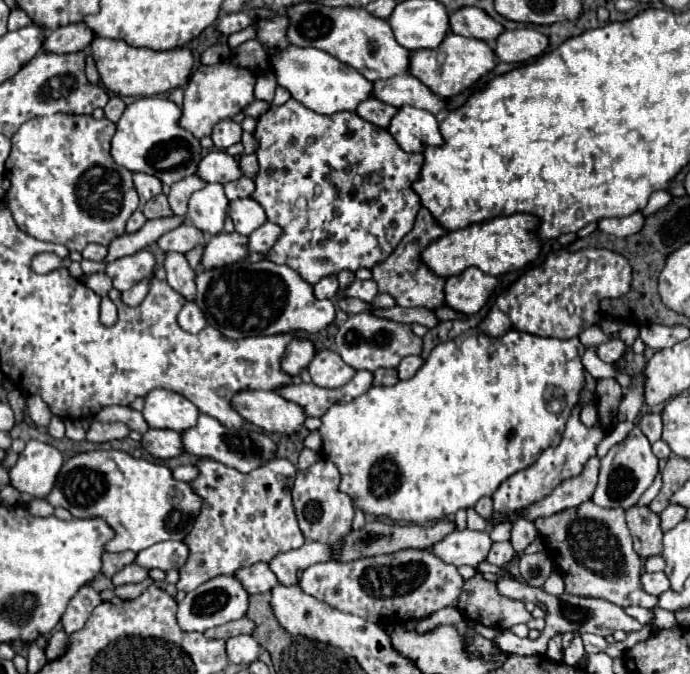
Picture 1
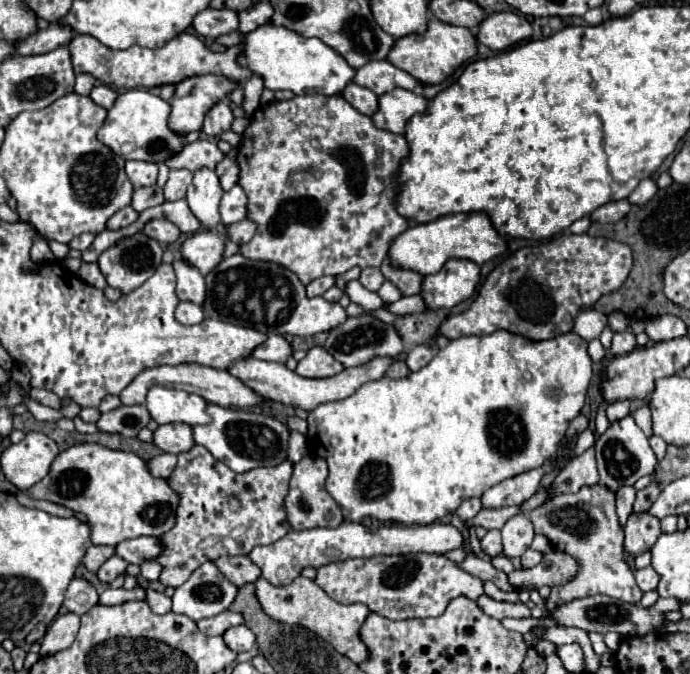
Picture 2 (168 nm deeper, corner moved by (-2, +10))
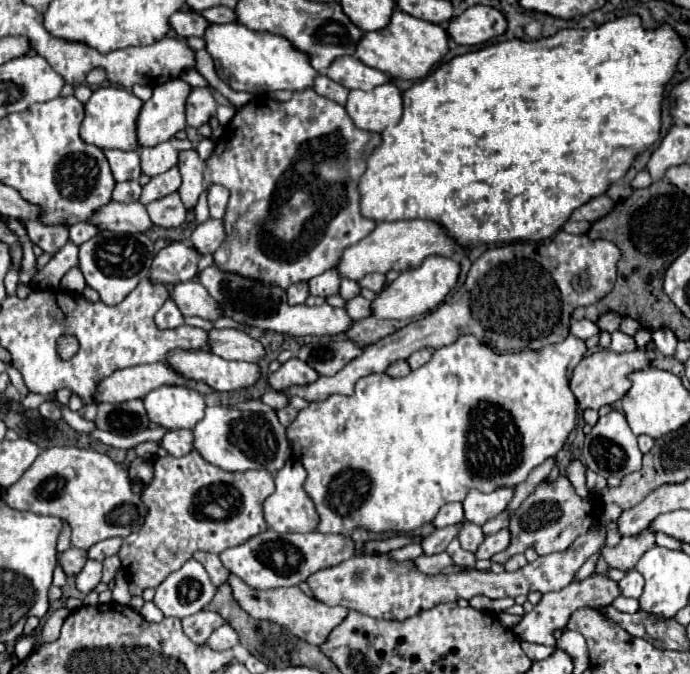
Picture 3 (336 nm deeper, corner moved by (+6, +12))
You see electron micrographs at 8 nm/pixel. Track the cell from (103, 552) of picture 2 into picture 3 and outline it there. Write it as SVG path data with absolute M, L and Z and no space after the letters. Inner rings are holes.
M69 548L67 552L59 552L59 554L57 554L57 564L63 568L63 572L65 572L67 576L79 574L85 562L87 562L87 556L85 556L85 552L79 550L79 548Z

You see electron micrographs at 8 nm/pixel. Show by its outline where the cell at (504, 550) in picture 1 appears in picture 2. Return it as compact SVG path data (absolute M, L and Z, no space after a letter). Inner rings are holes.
M489 530L487 536L481 540L481 548L489 554L489 556L497 556L503 552L503 544L501 544L501 534L499 530Z

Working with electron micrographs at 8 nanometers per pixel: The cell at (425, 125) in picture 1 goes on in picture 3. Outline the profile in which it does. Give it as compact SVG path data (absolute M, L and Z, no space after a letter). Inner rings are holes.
M391 82L367 92L351 90L345 110L357 128L369 132L383 132L387 126L393 126L401 120L401 90Z

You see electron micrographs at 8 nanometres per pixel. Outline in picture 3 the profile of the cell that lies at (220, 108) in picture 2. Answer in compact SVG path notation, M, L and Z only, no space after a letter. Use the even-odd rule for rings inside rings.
M191 88L185 108L187 108L187 124L193 128L199 128L201 124L209 122L215 116L217 102L213 100L207 88Z

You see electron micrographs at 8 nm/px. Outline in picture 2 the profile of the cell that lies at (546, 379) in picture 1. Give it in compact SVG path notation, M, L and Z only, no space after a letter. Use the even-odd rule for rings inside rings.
M497 330L487 336L463 336L457 340L449 340L445 348L441 348L435 358L421 370L411 372L405 378L391 380L387 376L363 384L353 396L337 402L327 402L317 406L315 410L309 412L309 450L321 458L327 460L329 464L329 478L327 478L327 490L335 498L335 502L343 508L343 516L349 522L361 522L365 516L377 518L381 522L401 522L401 524L431 524L439 518L443 518L449 512L455 512L465 498L481 496L487 488L503 482L505 478L517 476L525 470L541 466L547 458L555 456L561 440L569 428L569 422L581 412L585 404L585 394L587 386L591 382L591 358L587 354L587 342L577 336L575 332L559 334L551 340L529 340L519 334L507 332L507 330Z

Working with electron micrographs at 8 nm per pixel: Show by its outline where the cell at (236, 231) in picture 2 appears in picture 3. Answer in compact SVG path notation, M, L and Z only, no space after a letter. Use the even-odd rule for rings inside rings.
M207 220L205 224L199 224L191 238L189 238L189 244L203 256L203 254L213 254L219 244L223 242L225 238L225 228L223 228L223 222L221 220Z

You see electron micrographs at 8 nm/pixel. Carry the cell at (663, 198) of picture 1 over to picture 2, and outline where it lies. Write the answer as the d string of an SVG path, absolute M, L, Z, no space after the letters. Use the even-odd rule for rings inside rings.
M645 178L639 182L639 186L631 192L631 196L627 198L631 204L647 204L655 194L657 194L657 184L651 178Z

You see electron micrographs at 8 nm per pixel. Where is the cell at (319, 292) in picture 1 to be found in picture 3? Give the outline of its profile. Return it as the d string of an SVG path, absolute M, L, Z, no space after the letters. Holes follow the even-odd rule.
M299 282L299 284L293 284L287 288L287 302L289 304L303 304L309 296L309 290L307 290L307 282Z

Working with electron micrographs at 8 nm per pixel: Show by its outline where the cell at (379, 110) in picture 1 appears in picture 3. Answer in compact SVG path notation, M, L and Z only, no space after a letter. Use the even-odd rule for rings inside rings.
M315 76L313 90L315 90L319 96L325 96L325 98L331 98L331 100L339 102L341 106L347 102L347 94L349 94L347 88L343 88L341 84L329 80L327 76Z

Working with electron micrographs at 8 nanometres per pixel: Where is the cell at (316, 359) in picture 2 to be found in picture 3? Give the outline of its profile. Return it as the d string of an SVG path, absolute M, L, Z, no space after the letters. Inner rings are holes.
M291 358L285 364L281 364L277 372L269 374L267 384L273 392L285 392L289 386L307 386L313 384L317 378L319 378L317 372L309 364Z

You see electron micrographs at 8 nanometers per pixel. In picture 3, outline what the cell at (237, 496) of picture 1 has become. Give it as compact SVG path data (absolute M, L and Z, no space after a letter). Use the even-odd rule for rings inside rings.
M197 450L189 452L187 456L175 458L171 454L163 458L153 458L153 480L143 486L141 500L147 508L147 516L143 522L143 528L135 534L129 534L123 538L123 548L119 550L121 566L125 574L129 576L131 566L131 582L145 590L145 588L157 588L171 572L179 570L197 550L219 554L225 548L239 546L251 536L257 536L259 532L267 530L267 524L263 520L263 500L275 490L273 474L267 470L247 470L247 472L225 472L207 460L201 458Z

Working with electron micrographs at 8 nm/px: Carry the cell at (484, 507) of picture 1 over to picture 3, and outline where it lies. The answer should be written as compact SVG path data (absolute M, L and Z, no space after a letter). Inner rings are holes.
M449 502L449 504L443 504L443 508L439 510L439 514L433 520L433 526L445 528L445 526L459 524L461 520L463 520L463 506L459 502Z

